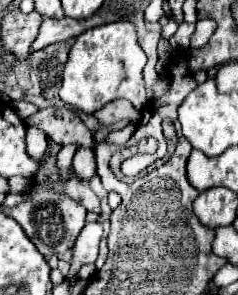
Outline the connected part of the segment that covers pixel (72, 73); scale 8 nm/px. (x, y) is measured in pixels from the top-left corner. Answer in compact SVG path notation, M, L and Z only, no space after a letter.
M128 21L108 23L84 31L70 49L68 63L62 73L60 99L76 111L86 115L96 113L114 99L128 99L140 111L148 103L142 69L146 65L146 53L138 45L136 29Z

